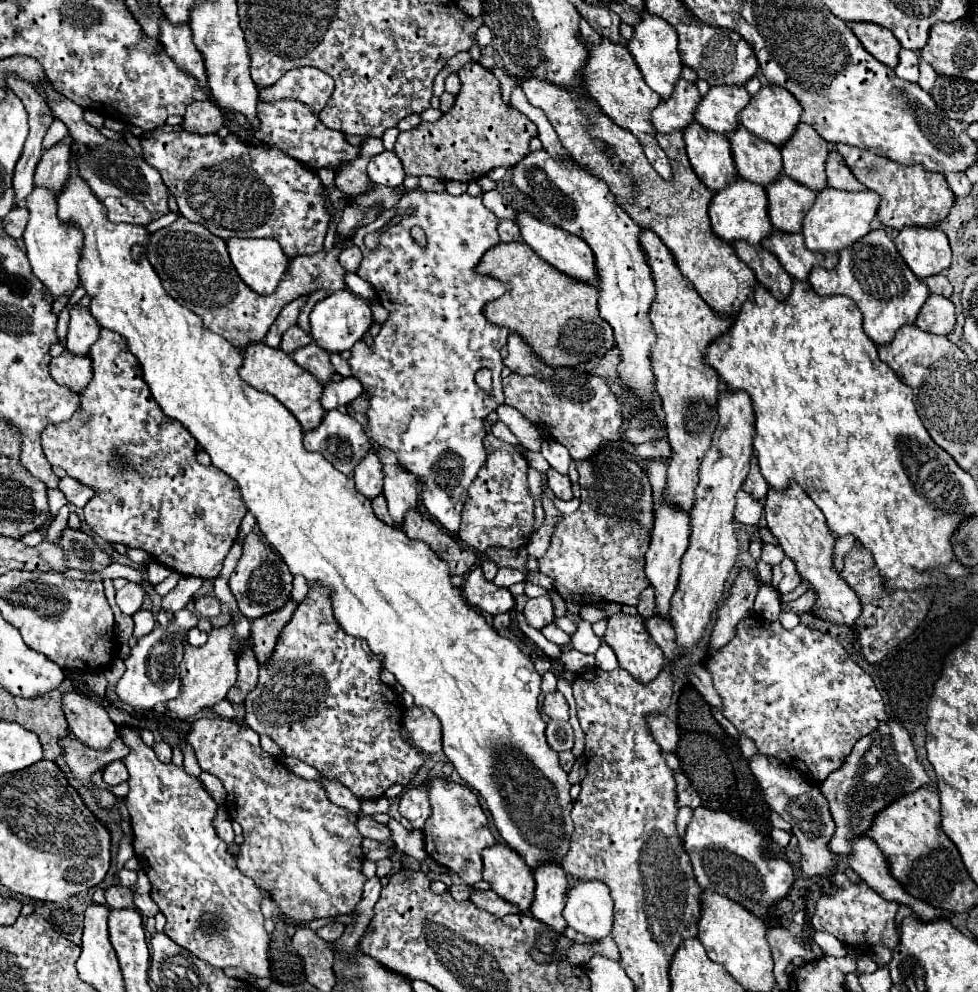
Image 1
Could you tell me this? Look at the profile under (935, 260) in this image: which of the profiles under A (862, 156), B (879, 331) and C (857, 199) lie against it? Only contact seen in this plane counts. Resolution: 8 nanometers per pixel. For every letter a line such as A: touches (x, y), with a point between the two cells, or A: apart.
A: touches (916, 225)
B: touches (904, 260)
C: apart

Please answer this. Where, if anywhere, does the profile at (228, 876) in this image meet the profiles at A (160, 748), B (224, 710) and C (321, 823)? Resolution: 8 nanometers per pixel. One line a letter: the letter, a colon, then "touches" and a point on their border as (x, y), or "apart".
A: touches (158, 758)
B: apart
C: touches (248, 876)

